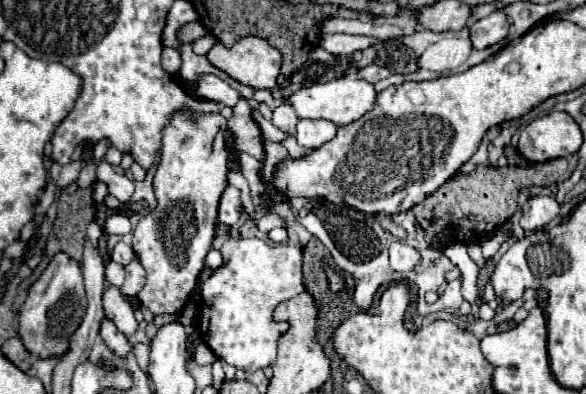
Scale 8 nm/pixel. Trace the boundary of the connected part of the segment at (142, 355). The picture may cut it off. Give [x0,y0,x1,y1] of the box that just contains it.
[133,343,149,373]

